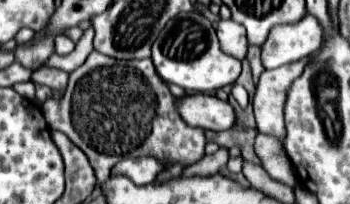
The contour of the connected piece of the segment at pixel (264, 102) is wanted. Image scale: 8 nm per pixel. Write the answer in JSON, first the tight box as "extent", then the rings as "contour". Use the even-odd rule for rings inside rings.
{"extent":[252,54,312,144],"contour":[[[312,54],[308,58],[302,58],[300,62],[292,62],[288,66],[276,68],[276,70],[264,70],[256,84],[256,94],[252,98],[252,106],[254,106],[258,132],[266,134],[266,136],[274,136],[280,144],[284,142],[284,130],[286,130],[284,128],[284,98],[288,96],[288,86],[292,86],[292,82],[302,74],[304,64],[308,64],[310,58],[312,58]]]}

